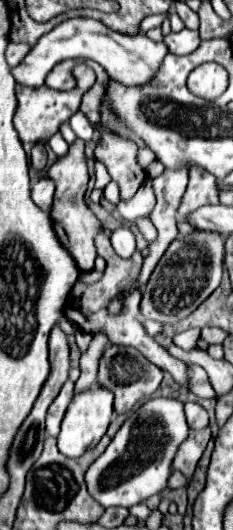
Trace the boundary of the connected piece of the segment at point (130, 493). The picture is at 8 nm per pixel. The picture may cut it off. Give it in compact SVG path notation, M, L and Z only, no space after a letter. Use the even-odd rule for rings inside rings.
M150 398L140 404L120 426L108 448L96 458L86 474L84 482L88 494L104 508L124 506L130 508L146 498L160 494L168 486L172 474L172 460L178 446L188 438L188 424L184 416L184 404L176 398Z

